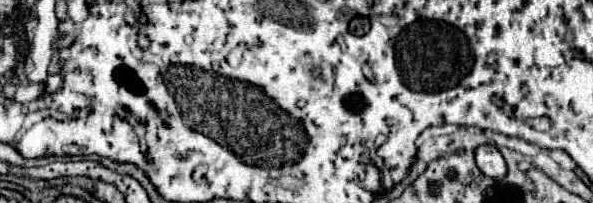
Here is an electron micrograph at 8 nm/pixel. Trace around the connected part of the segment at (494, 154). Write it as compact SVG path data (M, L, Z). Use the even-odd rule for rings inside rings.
M493 144L477 146L475 162L477 162L477 168L491 178L501 178L507 172L507 164L505 164L501 152Z

